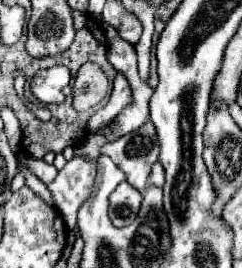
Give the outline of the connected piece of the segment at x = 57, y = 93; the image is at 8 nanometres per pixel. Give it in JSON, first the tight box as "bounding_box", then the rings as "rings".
{"bounding_box":[31,66,69,104],"rings":[[[53,66],[49,70],[37,72],[37,76],[31,80],[31,90],[43,104],[59,104],[65,100],[63,88],[67,84],[69,70],[65,66]]]}

